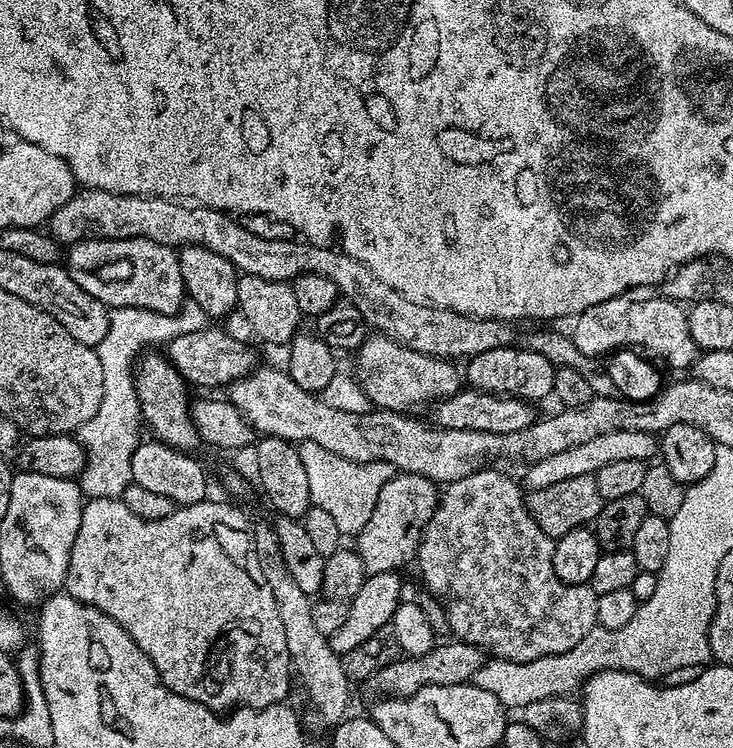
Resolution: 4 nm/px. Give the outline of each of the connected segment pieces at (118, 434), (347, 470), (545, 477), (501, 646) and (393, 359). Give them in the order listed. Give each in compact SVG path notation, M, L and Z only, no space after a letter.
M191 302L185 303L184 307L174 316L158 314L154 310L142 310L141 308L113 308L109 311L106 338L102 338L102 342L95 347L98 362L102 362L102 403L98 406L98 414L94 414L94 418L90 418L90 422L86 422L78 430L80 445L84 447L84 468L79 474L78 483L85 497L93 500L98 498L114 500L123 497L125 490L133 484L132 455L142 442L142 435L140 436L142 417L134 375L134 365L138 357L153 346L167 346L174 338L178 338L178 334L190 334L194 330L202 330L205 327L204 312Z
M309 440L303 441L299 450L306 478L310 482L310 498L313 505L326 510L326 514L334 517L341 537L355 537L376 512L378 494L388 486L388 479L394 474L394 470L384 460L359 464L346 458L338 458L338 454L330 454L330 450L322 450L322 446Z
M610 430L610 434L598 434L598 438L590 438L582 442L582 446L570 446L570 450L562 450L559 454L552 454L550 458L544 458L542 462L534 462L523 469L524 480L522 484L528 490L542 490L546 486L554 486L554 482L566 482L566 478L582 478L583 476L595 476L602 466L609 462L627 462L629 460L651 461L658 452L658 440L651 432L642 430Z
M485 466L479 472L470 474L466 478L458 478L454 483L447 485L440 492L440 500L436 504L434 514L426 526L424 535L420 538L420 550L418 553L418 565L420 564L420 576L424 584L429 588L431 595L435 597L444 610L444 619L447 627L452 627L452 636L458 640L465 640L467 644L473 644L482 649L489 657L510 662L534 662L538 658L546 658L550 654L562 654L570 650L570 646L578 646L586 634L590 634L592 628L597 627L598 596L588 584L567 584L554 574L554 540L534 522L530 514L522 488L516 484L504 472L495 472L495 467Z
M369 335L355 353L354 359L357 370L354 379L364 392L364 400L386 412L412 414L417 411L415 408L423 404L435 405L436 401L444 400L462 388L462 372L456 369L457 365L453 361L415 352L388 336Z

